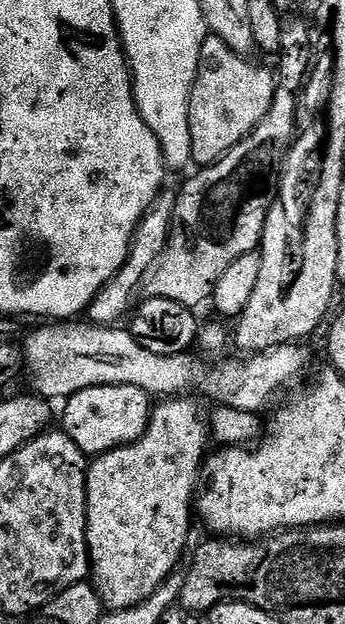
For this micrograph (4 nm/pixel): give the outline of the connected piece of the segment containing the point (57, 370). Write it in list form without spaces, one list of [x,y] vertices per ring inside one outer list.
[[[87,320],[40,326],[43,326],[40,330],[22,339],[21,358],[26,373],[31,373],[34,393],[44,400],[66,400],[85,388],[129,384],[159,400],[191,396],[194,390],[200,390],[205,397],[212,398],[212,403],[259,414],[274,400],[275,393],[297,381],[307,366],[307,354],[299,344],[269,348],[264,354],[234,356],[228,362],[211,363],[194,358],[191,352],[173,356],[149,352],[149,348],[137,344],[127,328],[96,326]]]

